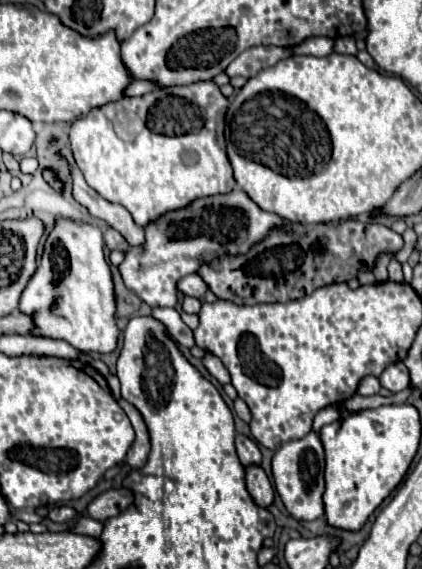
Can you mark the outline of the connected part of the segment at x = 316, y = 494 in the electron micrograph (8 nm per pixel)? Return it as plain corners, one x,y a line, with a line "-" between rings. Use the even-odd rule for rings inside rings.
309,431
301,439
293,439
283,443
271,461
271,471
273,471
273,481
279,497
283,499
287,511
297,519
297,521
315,521
323,517
323,467
325,467
325,455
323,455
323,445
321,439
315,431

